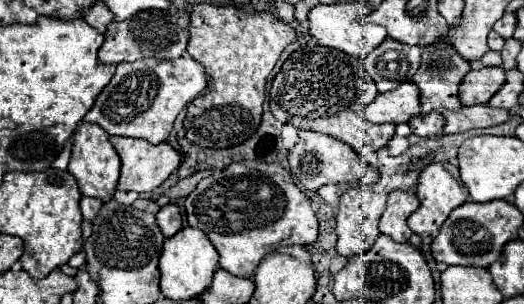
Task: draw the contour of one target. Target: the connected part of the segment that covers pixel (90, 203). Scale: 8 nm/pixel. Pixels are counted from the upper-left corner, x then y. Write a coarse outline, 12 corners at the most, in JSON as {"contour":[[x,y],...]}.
{"contour":[[83,197],[83,219],[93,223],[95,213],[103,205],[99,199]]}

